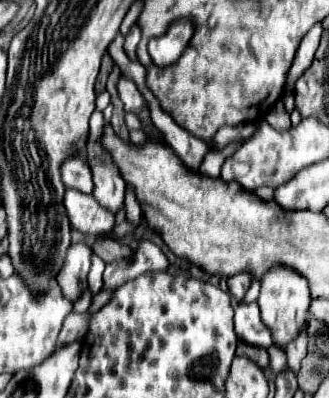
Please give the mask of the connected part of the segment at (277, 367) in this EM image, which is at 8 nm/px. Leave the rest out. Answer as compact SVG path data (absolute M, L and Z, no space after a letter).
M272 345L267 349L267 351L270 358L269 367L274 374L278 374L288 367L287 356L284 350Z

